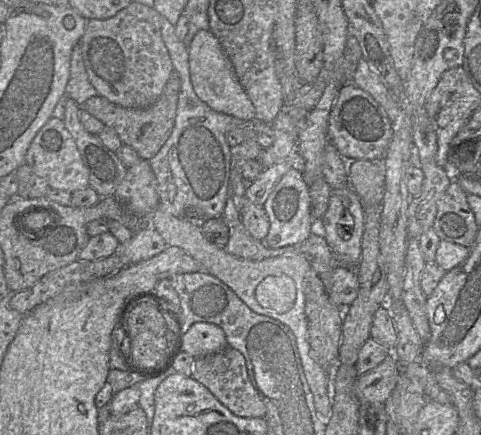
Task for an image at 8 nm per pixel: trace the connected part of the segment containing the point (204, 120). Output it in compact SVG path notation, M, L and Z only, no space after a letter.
M161 17L160 28L173 71L180 77L181 88L173 130L158 153L148 161L157 180L159 208L177 218L184 218L186 208L195 207L200 216L195 223L203 223L221 217L225 208L231 163L231 147L226 134L238 126L253 128L254 121L216 112L204 103L191 83L188 47L177 37L175 25L164 17Z

